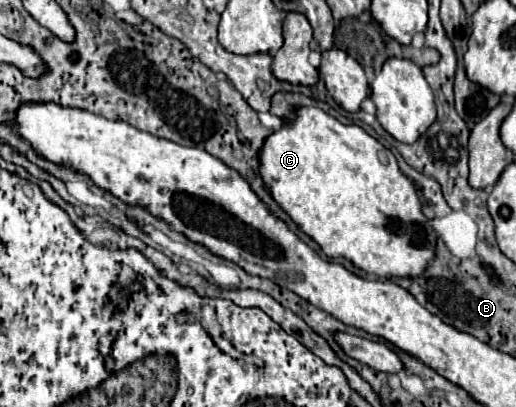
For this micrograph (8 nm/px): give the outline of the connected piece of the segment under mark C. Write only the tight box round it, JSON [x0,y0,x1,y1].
[261,108,437,278]

